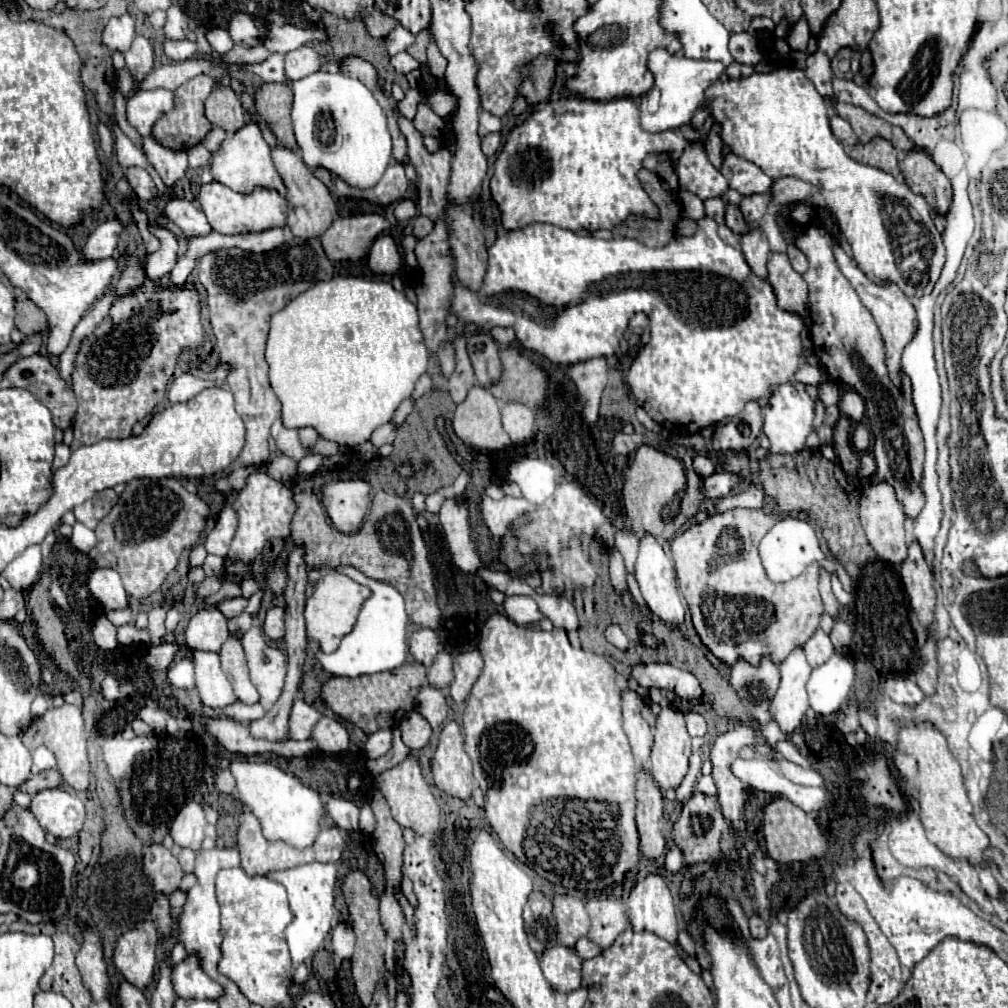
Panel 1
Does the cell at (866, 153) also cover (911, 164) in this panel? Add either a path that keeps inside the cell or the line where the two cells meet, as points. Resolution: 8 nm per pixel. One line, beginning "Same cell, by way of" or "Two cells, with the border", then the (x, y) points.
Two cells, with the border (901, 154), (899, 161), (901, 176)

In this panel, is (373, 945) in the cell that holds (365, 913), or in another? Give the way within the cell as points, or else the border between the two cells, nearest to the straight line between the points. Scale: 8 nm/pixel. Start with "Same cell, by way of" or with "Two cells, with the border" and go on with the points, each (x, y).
Same cell, by way of (371, 927)

